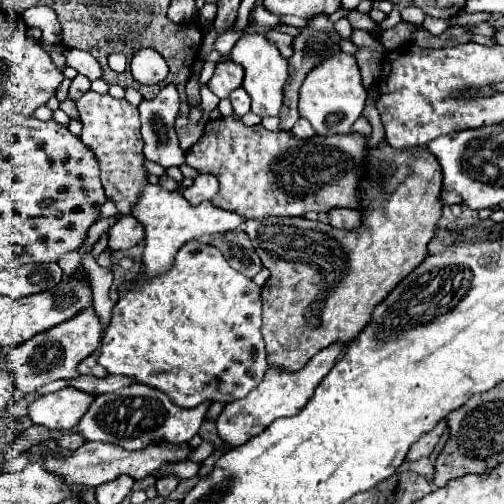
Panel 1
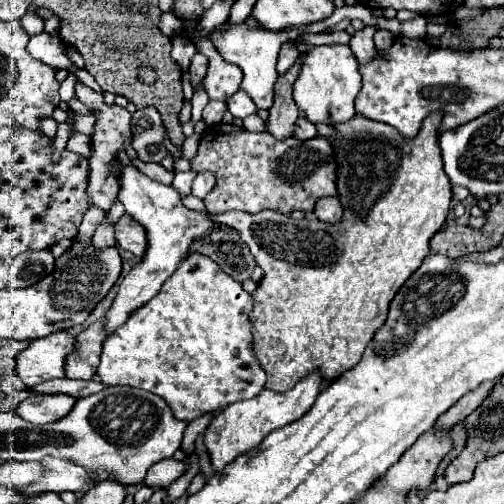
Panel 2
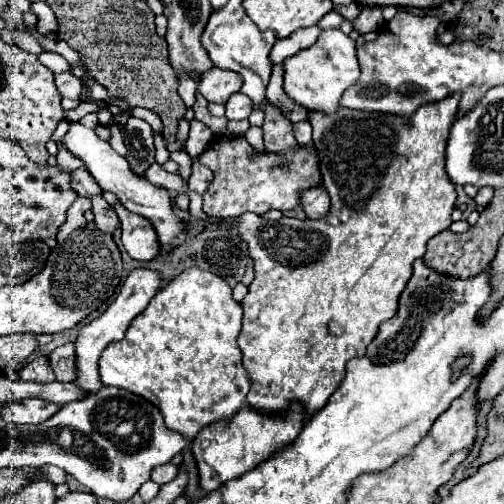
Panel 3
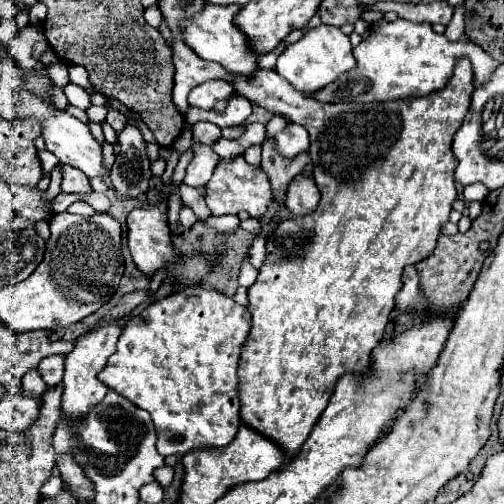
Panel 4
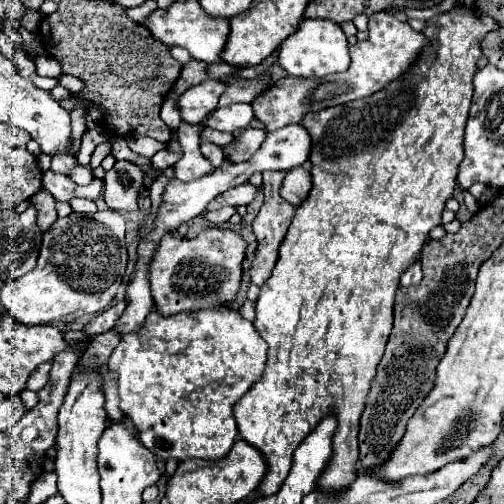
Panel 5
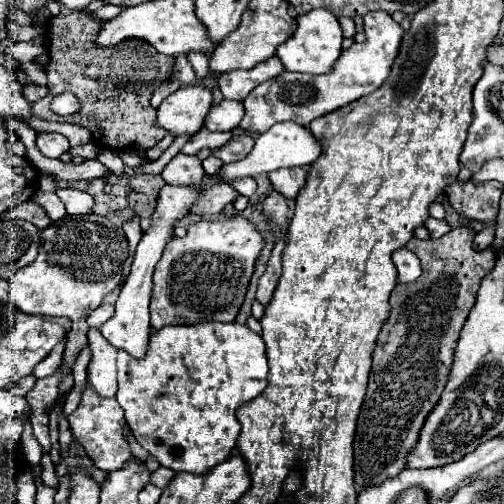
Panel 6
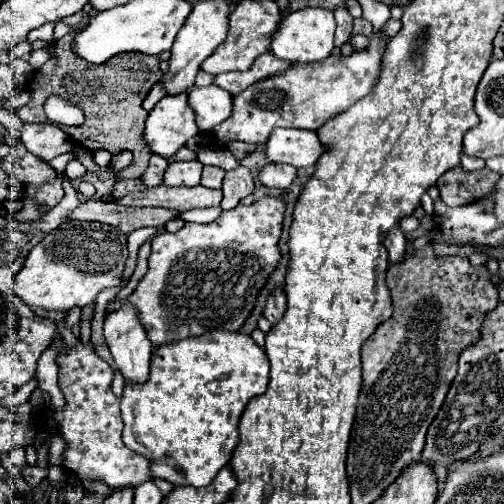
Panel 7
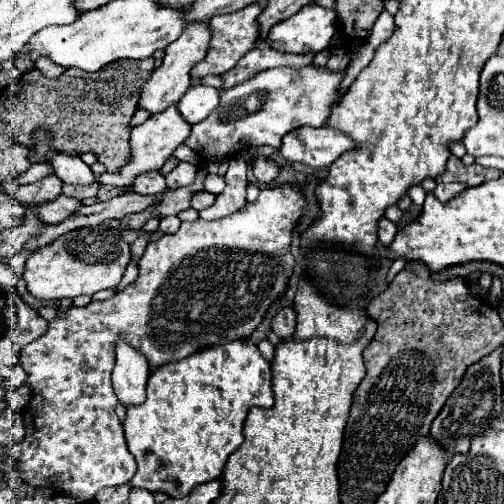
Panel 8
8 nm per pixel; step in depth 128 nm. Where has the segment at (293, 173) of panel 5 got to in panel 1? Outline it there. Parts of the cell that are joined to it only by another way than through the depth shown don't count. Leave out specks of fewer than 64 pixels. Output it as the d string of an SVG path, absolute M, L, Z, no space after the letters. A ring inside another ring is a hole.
M334 208L330 214L330 224L340 230L358 230L362 224L362 212L350 208Z

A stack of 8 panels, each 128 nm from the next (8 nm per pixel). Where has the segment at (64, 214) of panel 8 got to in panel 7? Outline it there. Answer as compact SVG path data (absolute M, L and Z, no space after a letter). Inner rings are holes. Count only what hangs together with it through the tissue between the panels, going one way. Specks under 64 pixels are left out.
M86 202L80 204L68 220L96 220L128 234L144 226L164 226L174 216L176 212L168 212L164 208L130 208L116 202Z

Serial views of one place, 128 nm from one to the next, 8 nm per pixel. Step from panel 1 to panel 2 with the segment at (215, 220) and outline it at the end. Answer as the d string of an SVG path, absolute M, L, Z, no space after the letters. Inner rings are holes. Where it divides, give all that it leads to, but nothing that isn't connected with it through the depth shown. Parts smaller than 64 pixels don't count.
M122 166L120 170L120 202L126 208L126 214L130 214L136 222L140 222L146 228L146 238L148 238L148 246L146 252L142 256L142 262L138 262L130 274L122 280L120 284L120 292L112 304L112 308L106 314L106 332L114 332L120 324L124 324L124 320L130 316L130 312L134 312L136 308L140 308L142 304L146 304L150 298L154 298L164 280L168 276L172 276L172 272L178 268L180 260L188 254L188 248L192 246L192 242L196 238L200 238L202 234L210 232L214 228L214 220L208 212L198 212L198 210L190 210L184 204L176 206L176 190L172 186L166 186L162 182L156 182L148 176L144 176L142 172L138 172L134 166Z

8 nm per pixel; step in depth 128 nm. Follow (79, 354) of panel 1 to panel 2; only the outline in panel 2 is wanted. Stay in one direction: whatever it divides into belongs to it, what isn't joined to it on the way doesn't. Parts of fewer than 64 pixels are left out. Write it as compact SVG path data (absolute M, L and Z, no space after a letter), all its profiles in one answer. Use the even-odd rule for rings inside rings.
M66 330L32 340L30 346L16 356L18 376L26 388L32 388L32 384L40 384L44 380L64 378L66 358L72 352L76 352L76 336Z

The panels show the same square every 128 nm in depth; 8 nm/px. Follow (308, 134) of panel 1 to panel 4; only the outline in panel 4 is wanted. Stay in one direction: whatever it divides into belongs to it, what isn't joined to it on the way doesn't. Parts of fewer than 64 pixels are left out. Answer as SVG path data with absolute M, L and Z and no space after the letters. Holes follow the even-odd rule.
M290 122L280 134L274 136L274 140L276 140L278 152L282 152L282 154L288 156L288 158L296 156L298 152L308 150L308 146L310 146L306 128L300 126L300 124L296 124L296 122Z

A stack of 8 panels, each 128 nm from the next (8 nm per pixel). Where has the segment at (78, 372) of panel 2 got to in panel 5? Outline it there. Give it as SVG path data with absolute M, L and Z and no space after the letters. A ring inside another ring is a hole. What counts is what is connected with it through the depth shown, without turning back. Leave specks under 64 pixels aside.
M44 362L44 364L40 364L40 366L38 366L38 368L32 372L32 376L28 378L28 384L26 384L26 388L32 388L34 392L38 392L40 388L44 388L44 384L48 384L50 370L52 370L52 364L50 364L50 362Z

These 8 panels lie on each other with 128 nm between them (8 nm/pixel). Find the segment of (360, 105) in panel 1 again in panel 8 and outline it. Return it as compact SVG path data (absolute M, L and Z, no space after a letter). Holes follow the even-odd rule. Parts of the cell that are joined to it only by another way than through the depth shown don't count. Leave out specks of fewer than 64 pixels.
M308 4L288 20L274 24L266 44L288 54L318 54L328 48L334 32L336 12L318 4Z

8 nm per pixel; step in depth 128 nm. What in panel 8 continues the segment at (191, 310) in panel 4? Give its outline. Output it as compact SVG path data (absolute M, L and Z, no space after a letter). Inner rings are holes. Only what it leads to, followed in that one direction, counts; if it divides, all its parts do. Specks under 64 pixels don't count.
M232 340L226 344L200 348L178 362L166 362L154 368L148 378L146 402L130 406L122 424L128 450L138 464L138 472L130 484L136 488L148 488L152 492L160 490L172 498L180 498L188 496L194 486L220 478L228 456L242 444L242 426L248 410L252 406L270 408L274 404L270 380L270 362L250 340Z

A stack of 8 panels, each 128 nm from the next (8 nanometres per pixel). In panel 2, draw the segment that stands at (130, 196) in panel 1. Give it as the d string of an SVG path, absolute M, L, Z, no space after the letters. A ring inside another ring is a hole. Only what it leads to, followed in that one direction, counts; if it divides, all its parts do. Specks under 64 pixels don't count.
M76 82L76 96L96 116L96 124L94 124L94 130L90 134L92 140L90 140L88 194L92 196L94 206L108 208L118 200L118 192L120 192L120 162L118 162L118 156L120 156L120 152L126 152L126 146L132 146L132 140L134 140L134 134L132 134L132 128L130 128L132 114L118 104L106 104L104 96L100 92L94 92L92 88L84 86L82 82Z

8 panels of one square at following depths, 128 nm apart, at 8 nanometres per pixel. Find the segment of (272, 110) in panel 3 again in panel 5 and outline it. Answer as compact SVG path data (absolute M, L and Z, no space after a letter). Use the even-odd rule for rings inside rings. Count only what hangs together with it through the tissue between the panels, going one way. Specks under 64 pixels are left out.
M268 170L268 172L262 172L262 192L264 192L264 206L260 208L256 220L254 220L254 236L256 236L256 242L258 242L258 248L256 248L256 256L254 256L254 262L252 262L252 268L250 268L250 276L252 276L252 282L256 286L264 284L264 280L270 276L274 264L276 264L276 256L278 256L278 248L282 244L282 238L292 222L292 216L294 216L294 206L290 206L282 196L280 196L280 186L282 186L282 180L286 176L286 170Z

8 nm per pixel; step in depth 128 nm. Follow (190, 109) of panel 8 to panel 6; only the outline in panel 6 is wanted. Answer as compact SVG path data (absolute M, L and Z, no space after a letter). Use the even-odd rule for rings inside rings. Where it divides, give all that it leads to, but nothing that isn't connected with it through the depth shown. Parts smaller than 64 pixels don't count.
M222 100L222 104L212 106L206 116L206 128L216 132L232 132L240 126L244 118L244 104L234 100Z

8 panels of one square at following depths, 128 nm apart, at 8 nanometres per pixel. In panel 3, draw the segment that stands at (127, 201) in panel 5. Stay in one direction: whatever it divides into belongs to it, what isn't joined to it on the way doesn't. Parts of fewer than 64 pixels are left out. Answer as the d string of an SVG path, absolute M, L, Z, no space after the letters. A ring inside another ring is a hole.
M130 116L128 118L128 132L124 136L124 144L128 148L126 160L132 164L132 170L138 176L144 176L144 170L154 162L154 130L142 118Z

